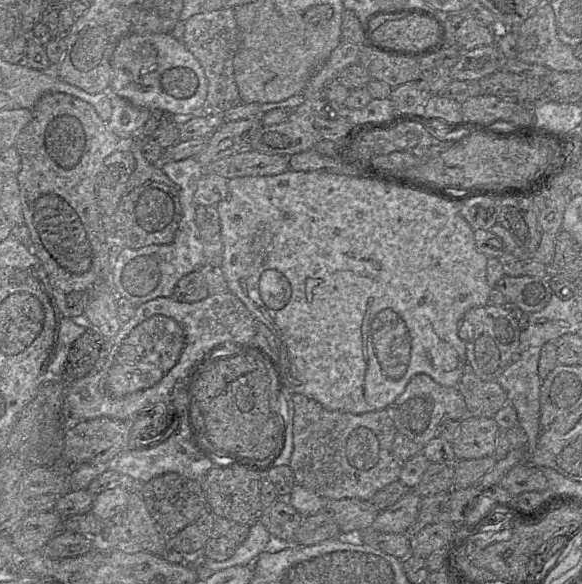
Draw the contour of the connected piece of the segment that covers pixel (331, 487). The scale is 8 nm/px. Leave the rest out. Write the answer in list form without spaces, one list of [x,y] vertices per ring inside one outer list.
[[[300,393],[292,394],[292,400],[294,403],[293,451],[289,466],[294,473],[296,484],[312,491],[316,495],[326,500],[339,500],[345,498],[370,500],[379,490],[399,479],[399,475],[404,462],[399,461],[393,452],[393,441],[397,434],[397,429],[394,421],[388,414],[387,409],[354,414],[337,410],[329,410],[316,400]]]

